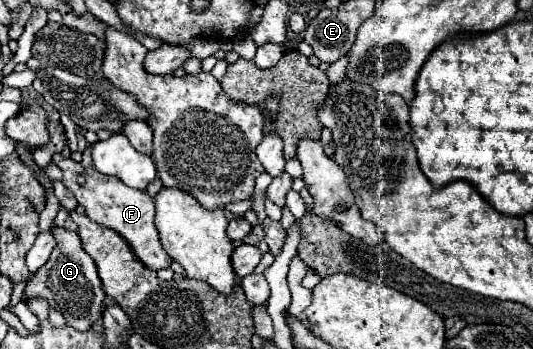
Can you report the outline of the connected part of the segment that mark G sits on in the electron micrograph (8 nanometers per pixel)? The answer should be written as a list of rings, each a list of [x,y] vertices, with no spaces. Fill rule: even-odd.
[[[55,229],[53,235],[57,239],[57,247],[53,249],[51,259],[29,279],[25,287],[25,297],[47,299],[51,309],[57,309],[65,315],[67,325],[71,325],[77,331],[89,331],[103,317],[103,311],[105,311],[107,295],[103,291],[101,279],[97,275],[93,259],[83,251],[81,241],[75,233],[65,229]]]

